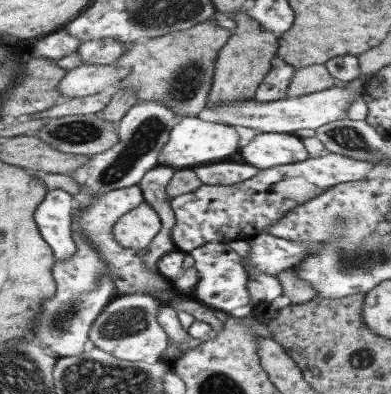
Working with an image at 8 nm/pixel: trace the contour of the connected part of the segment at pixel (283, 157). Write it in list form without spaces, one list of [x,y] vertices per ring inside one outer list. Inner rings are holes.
[[[257,133],[258,138],[252,139],[244,147],[239,148],[240,156],[244,158],[244,162],[254,168],[260,170],[293,163],[302,162],[309,158],[304,146],[260,146],[260,133]]]

